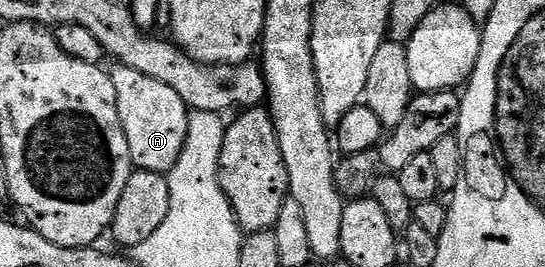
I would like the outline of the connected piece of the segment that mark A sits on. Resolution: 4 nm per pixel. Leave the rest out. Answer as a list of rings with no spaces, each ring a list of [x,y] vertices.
[[[118,65],[109,72],[116,89],[116,109],[120,113],[120,125],[124,125],[124,137],[128,137],[130,162],[137,170],[166,175],[184,149],[184,137],[188,137],[188,121],[191,110],[176,93],[176,89],[156,81],[156,77],[144,77],[136,69]]]

